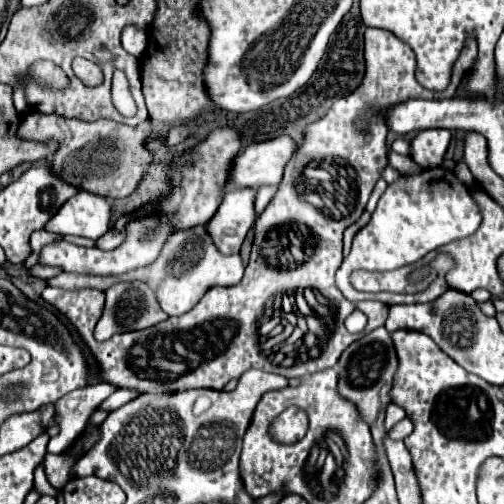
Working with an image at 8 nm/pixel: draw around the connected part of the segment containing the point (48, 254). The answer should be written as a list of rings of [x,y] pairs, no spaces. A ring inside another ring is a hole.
[[[155,212],[155,214],[149,214],[149,216],[143,216],[143,218],[129,222],[127,230],[125,230],[123,244],[119,244],[111,252],[99,252],[97,248],[83,248],[83,246],[75,246],[75,244],[69,244],[65,240],[59,240],[55,244],[41,248],[39,264],[53,266],[53,268],[59,268],[63,272],[79,272],[79,274],[95,274],[95,276],[119,276],[119,274],[149,266],[149,262],[155,262],[155,258],[159,256],[159,250],[163,248],[163,242],[173,232],[175,230],[171,226],[169,216]]]

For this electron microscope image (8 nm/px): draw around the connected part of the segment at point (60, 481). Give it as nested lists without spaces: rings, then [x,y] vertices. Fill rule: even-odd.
[[[47,454],[43,464],[45,464],[45,472],[47,472],[49,484],[57,492],[63,490],[63,486],[69,482],[69,472],[71,472],[71,466],[75,464],[75,460],[71,456],[67,456],[67,454],[61,454],[61,456]]]

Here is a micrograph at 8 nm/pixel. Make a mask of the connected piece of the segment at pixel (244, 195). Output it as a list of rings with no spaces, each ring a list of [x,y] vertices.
[[[229,190],[225,192],[221,206],[207,224],[207,234],[211,234],[217,250],[221,254],[237,254],[245,234],[253,226],[255,190]]]

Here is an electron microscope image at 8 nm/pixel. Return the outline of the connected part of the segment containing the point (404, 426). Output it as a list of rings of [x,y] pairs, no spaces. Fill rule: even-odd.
[[[405,416],[401,422],[397,422],[397,424],[391,428],[389,436],[391,436],[393,440],[403,440],[403,438],[409,436],[411,432],[413,432],[413,422],[411,422],[409,416]]]

